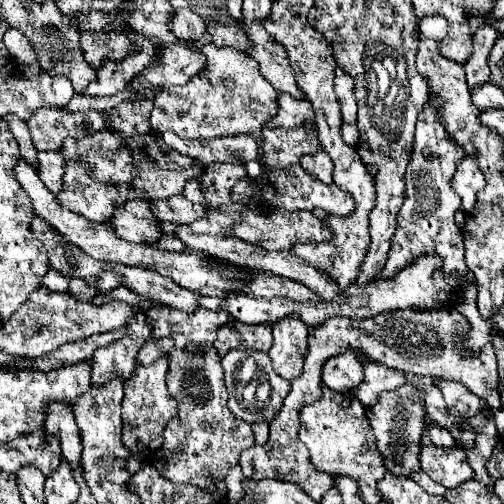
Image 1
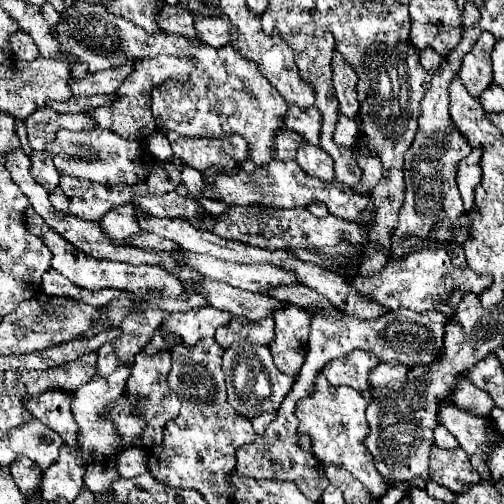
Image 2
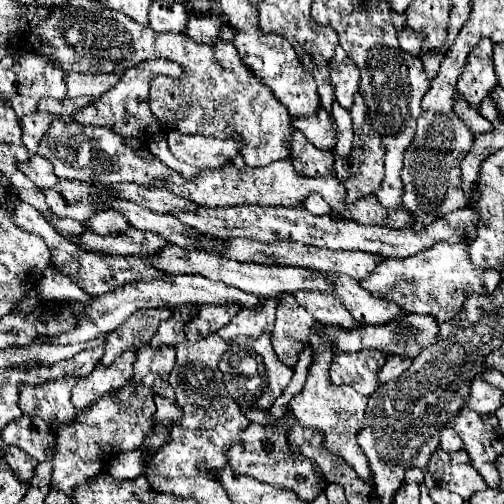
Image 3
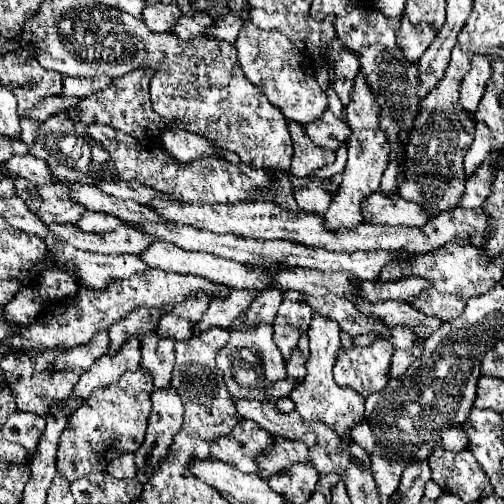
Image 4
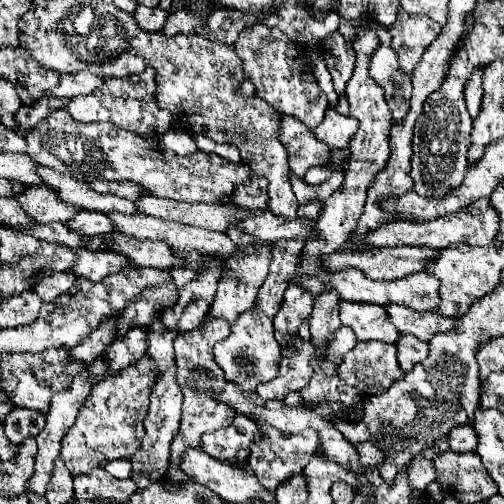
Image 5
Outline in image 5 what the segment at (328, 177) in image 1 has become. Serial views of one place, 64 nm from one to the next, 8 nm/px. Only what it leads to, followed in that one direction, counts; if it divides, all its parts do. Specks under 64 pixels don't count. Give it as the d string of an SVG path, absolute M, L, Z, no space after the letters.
M282 114L280 140L290 152L290 170L300 178L304 178L308 168L324 166L330 160L330 148L318 142L312 130L292 116Z

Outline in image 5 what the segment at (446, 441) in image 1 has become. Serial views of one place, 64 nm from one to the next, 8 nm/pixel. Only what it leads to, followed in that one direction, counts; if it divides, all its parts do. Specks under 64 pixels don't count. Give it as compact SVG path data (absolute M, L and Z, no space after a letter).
M456 426L448 434L448 446L452 452L472 452L476 450L476 432L472 426Z

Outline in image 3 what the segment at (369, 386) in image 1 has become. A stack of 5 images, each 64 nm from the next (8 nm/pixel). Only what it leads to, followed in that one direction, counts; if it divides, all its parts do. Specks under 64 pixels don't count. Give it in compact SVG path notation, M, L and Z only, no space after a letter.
M390 356L384 364L384 368L380 368L380 384L402 376L410 368L410 364L412 364L412 360L404 358L404 356Z

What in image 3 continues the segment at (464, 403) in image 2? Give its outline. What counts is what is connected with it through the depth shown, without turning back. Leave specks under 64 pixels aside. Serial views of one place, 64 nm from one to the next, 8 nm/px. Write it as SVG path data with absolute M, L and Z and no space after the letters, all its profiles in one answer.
M476 378L472 380L472 392L468 392L468 404L466 408L472 408L474 412L480 412L482 416L494 414L496 408L502 406L502 392L486 384L484 380Z

